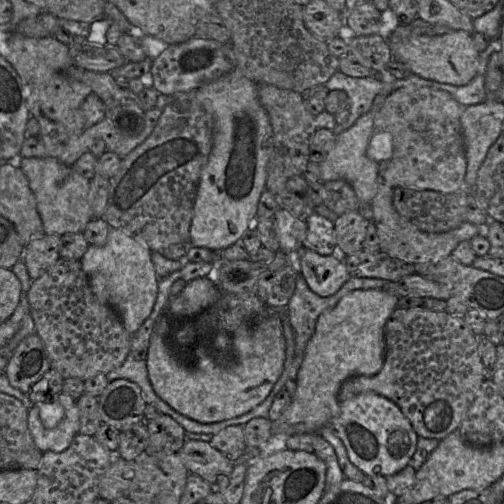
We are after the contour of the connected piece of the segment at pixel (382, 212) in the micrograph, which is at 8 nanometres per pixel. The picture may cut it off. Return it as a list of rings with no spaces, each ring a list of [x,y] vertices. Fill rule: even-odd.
[[[381,180],[377,193],[370,203],[370,208],[372,210],[372,221],[377,229],[381,252],[411,264],[438,261],[450,256],[460,242],[470,242],[473,237],[483,233],[484,230],[484,227],[464,222],[458,228],[448,232],[423,232],[396,211],[393,206],[393,188]]]

